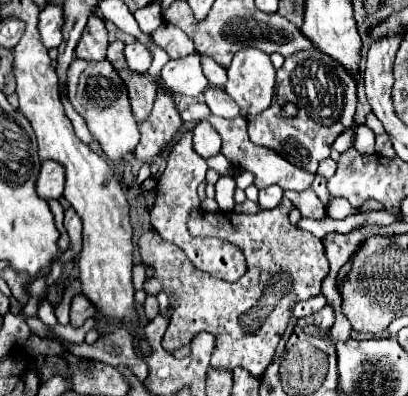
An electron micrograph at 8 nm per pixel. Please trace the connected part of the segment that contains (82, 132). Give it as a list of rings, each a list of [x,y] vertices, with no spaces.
[[[61,95],[61,101],[64,107],[65,114],[70,119],[77,137],[86,145],[93,141],[92,135],[89,133],[84,119],[73,109],[68,97]]]

